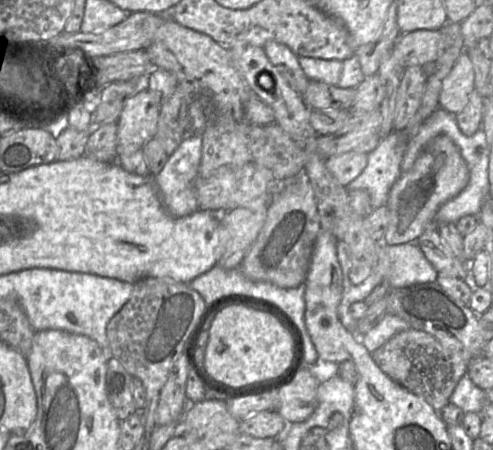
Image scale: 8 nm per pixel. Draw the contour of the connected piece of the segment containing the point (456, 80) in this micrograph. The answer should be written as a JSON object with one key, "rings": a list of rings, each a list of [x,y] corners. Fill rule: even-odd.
{"rings":[[[464,50],[442,81],[439,97],[440,107],[454,114],[461,112],[475,89],[474,78],[475,74],[470,56]]]}

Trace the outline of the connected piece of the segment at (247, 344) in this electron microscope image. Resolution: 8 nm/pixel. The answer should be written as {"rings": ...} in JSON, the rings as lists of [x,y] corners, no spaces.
{"rings":[[[243,305],[221,309],[202,334],[206,348],[203,366],[214,378],[240,386],[256,383],[285,372],[295,354],[295,339],[290,329],[272,314]]]}

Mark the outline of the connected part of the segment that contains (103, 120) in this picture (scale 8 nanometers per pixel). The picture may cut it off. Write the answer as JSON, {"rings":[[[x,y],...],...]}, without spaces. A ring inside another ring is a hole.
{"rings":[[[149,74],[108,84],[100,92],[99,105],[93,115],[93,127],[117,123],[127,101],[146,89],[149,89]]]}

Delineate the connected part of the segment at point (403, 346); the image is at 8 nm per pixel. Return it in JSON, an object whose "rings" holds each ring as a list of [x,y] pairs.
{"rings":[[[410,328],[386,341],[372,353],[372,359],[388,377],[440,412],[450,402],[450,397],[459,380],[467,373],[473,355],[467,349],[448,349],[430,334]]]}

